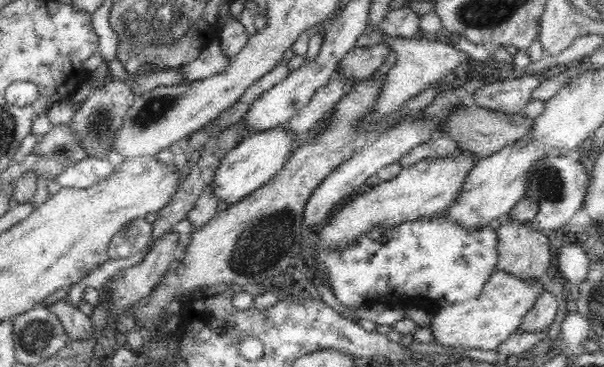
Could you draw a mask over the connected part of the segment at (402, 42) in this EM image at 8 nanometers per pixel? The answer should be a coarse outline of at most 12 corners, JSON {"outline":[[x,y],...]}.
{"outline":[[366,32],[357,47],[384,43],[396,64],[364,123],[383,121],[425,88],[451,78],[465,56],[428,36]]}

